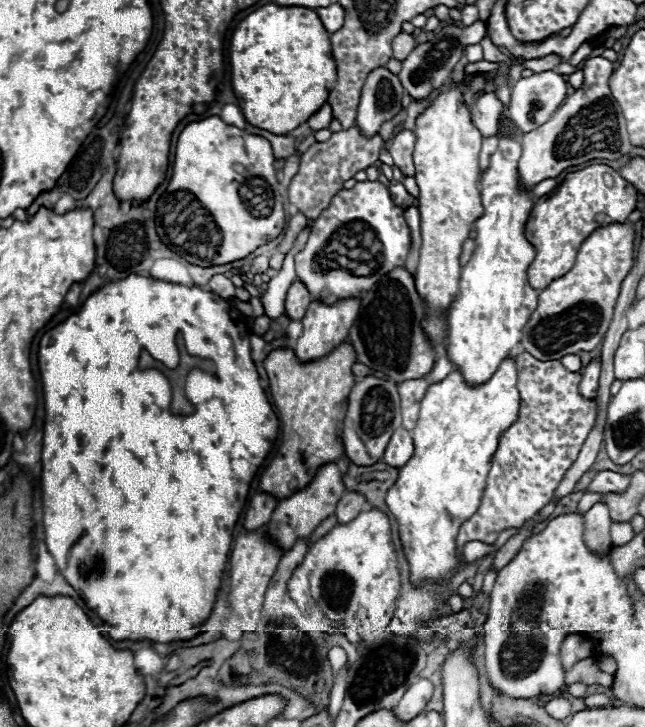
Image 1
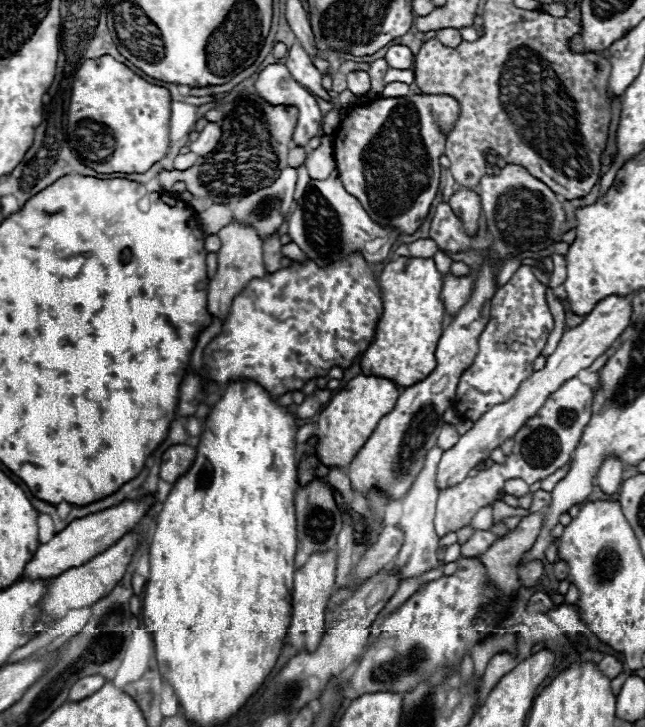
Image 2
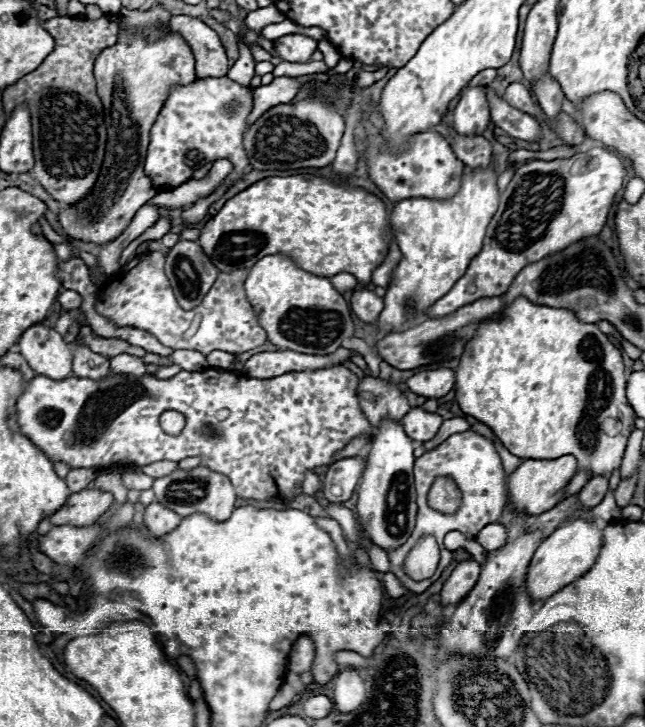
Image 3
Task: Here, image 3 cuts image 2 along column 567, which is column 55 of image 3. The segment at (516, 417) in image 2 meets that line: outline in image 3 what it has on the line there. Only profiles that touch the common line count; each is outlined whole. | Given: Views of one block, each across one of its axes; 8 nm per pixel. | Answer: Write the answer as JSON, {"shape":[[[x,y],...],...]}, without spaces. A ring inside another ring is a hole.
{"shape":[[[34,324],[20,336],[18,346],[36,374],[52,380],[62,380],[72,374],[72,348],[56,330]]]}

